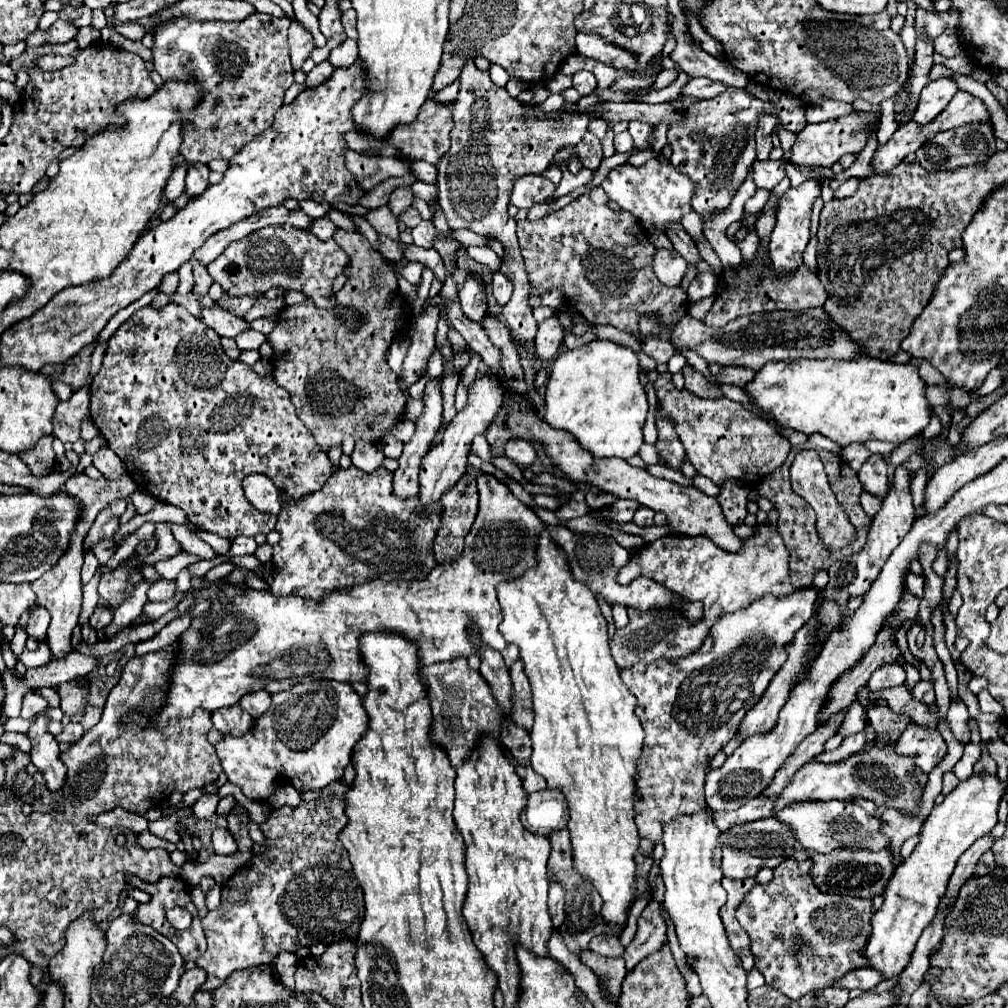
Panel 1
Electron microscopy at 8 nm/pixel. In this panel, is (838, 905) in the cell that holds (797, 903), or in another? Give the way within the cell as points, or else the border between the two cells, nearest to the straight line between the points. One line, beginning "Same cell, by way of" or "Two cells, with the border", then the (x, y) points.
Same cell, by way of (803, 906), (818, 900)

